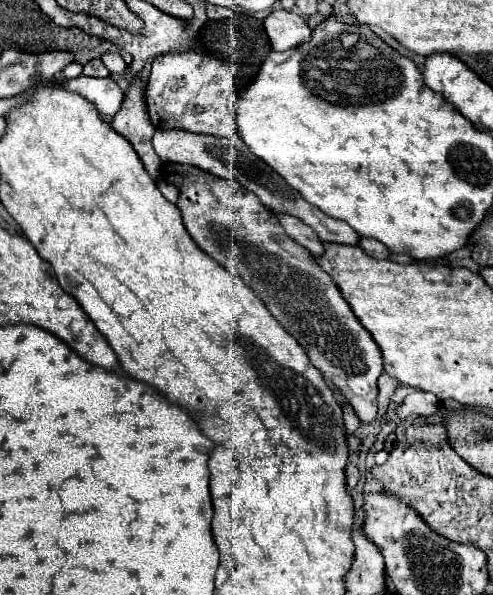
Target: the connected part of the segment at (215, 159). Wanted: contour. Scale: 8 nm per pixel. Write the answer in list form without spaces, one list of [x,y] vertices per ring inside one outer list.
[[[167,129],[167,131],[155,131],[153,149],[155,149],[155,153],[159,155],[159,159],[163,163],[187,163],[187,165],[199,167],[199,169],[203,169],[211,175],[239,181],[245,189],[253,191],[263,201],[263,205],[269,207],[271,211],[287,213],[287,215],[293,215],[293,217],[299,217],[301,221],[305,221],[309,227],[313,227],[313,231],[319,235],[321,241],[343,243],[343,245],[359,245],[359,235],[355,233],[355,229],[351,229],[347,223],[343,223],[339,219],[333,219],[333,217],[325,215],[315,205],[307,203],[275,171],[271,171],[261,159],[251,155],[241,139],[229,141],[229,139],[223,139],[223,137],[195,135],[195,133],[181,131],[181,129]]]

